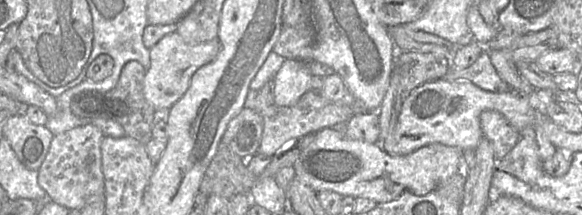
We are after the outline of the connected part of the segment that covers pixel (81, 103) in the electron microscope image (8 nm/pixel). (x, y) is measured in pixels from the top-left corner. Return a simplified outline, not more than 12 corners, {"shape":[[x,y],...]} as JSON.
{"shape":[[126,63],[116,86],[70,99],[78,119],[108,119],[151,139],[160,117],[146,100],[146,70]]}

